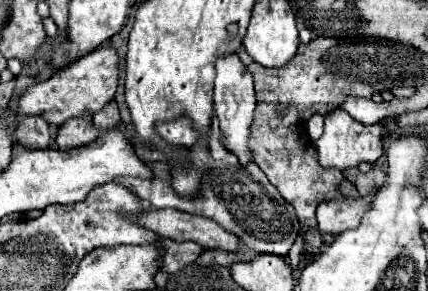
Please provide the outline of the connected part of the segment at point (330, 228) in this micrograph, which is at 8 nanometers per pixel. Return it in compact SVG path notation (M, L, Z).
M371 195L359 199L347 197L347 201L323 201L323 205L317 207L317 229L331 235L355 229L367 205L371 205Z

